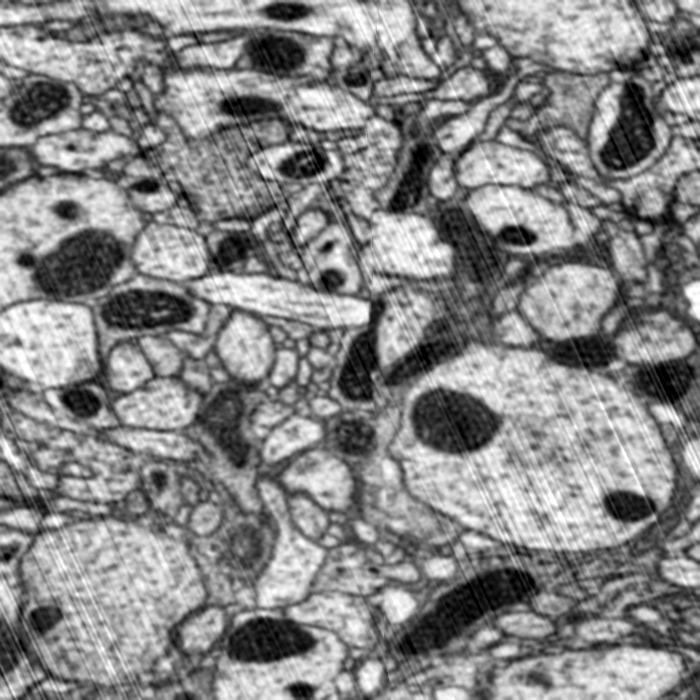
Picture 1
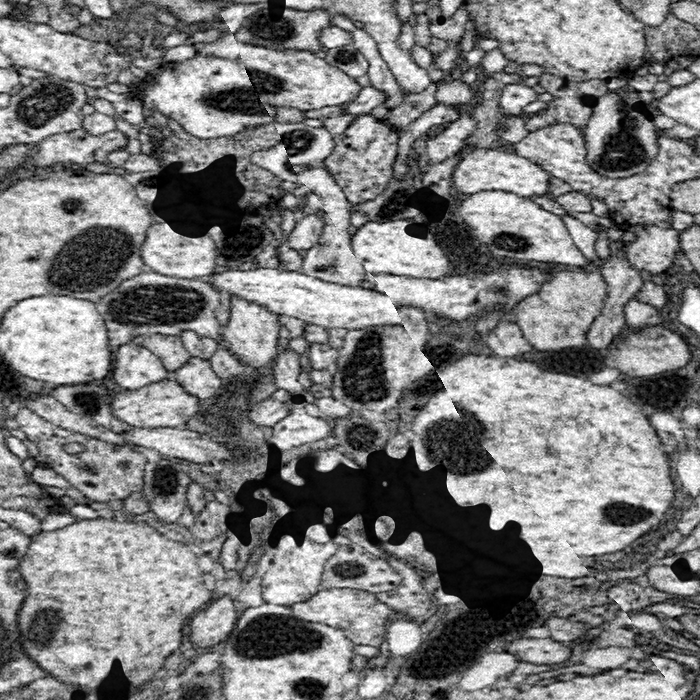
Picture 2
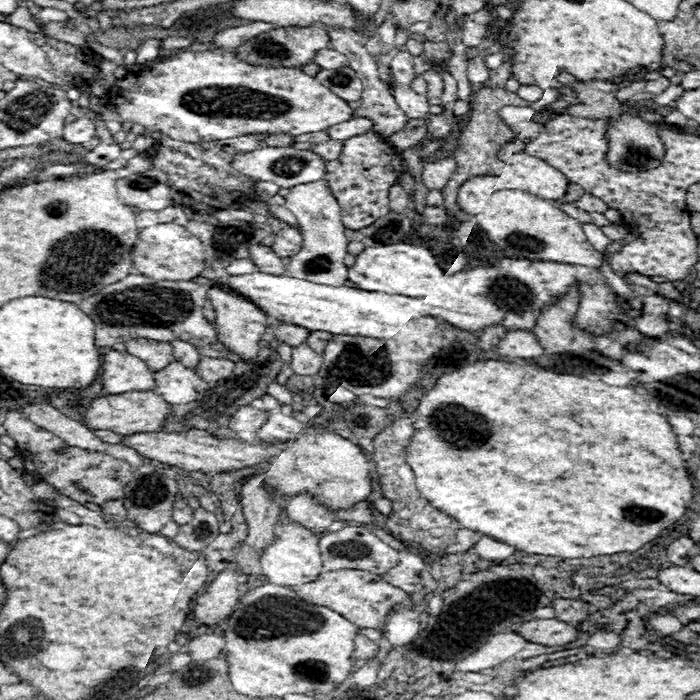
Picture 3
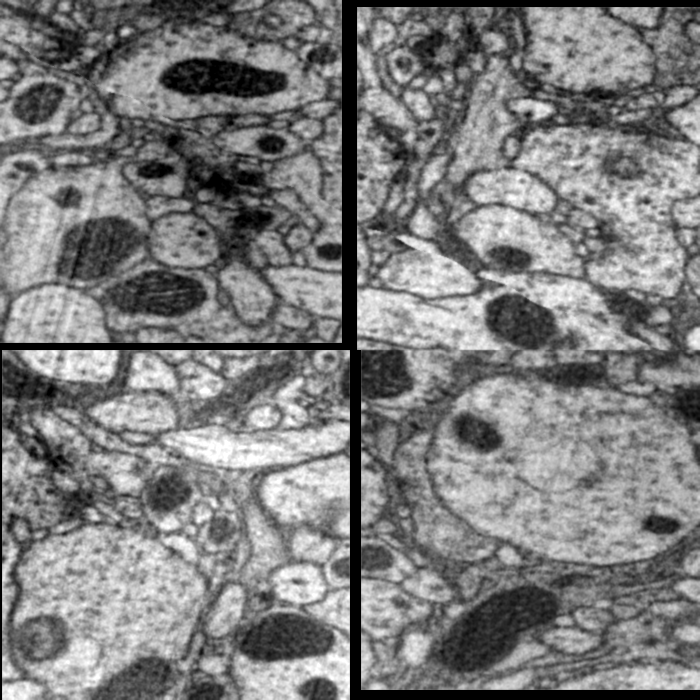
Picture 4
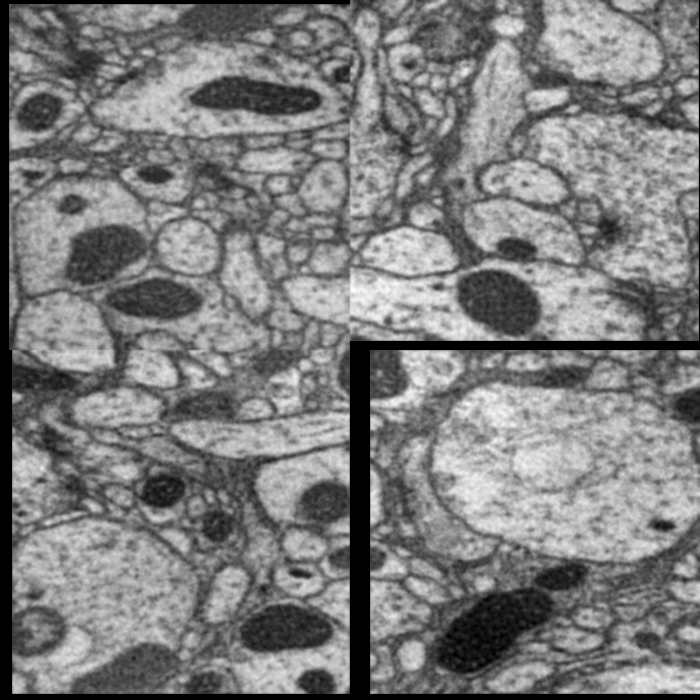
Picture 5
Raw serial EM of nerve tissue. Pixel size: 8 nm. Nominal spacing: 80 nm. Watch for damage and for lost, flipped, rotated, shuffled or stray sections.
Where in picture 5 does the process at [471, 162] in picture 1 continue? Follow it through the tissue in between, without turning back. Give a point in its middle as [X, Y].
[525, 179]

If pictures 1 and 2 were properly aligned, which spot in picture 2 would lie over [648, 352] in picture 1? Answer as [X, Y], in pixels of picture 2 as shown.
[642, 357]

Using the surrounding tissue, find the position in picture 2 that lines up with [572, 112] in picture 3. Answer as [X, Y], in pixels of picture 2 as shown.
[558, 113]

